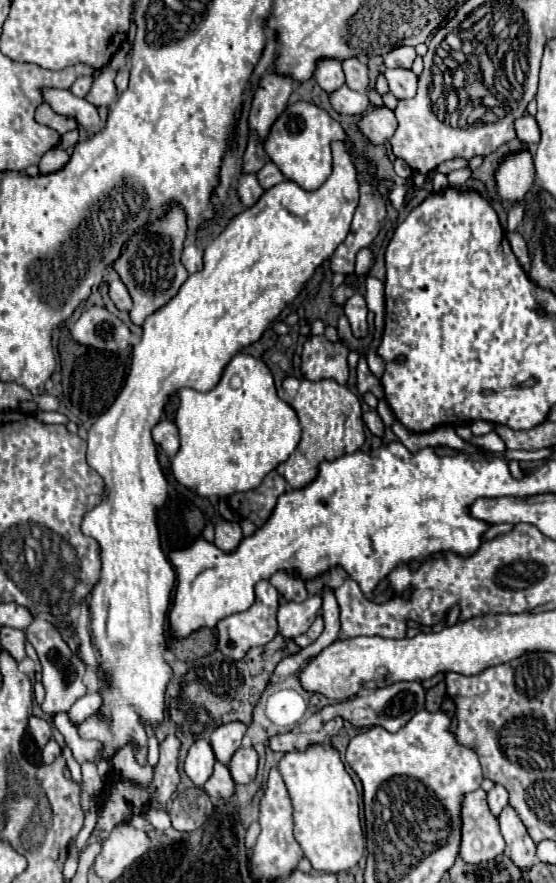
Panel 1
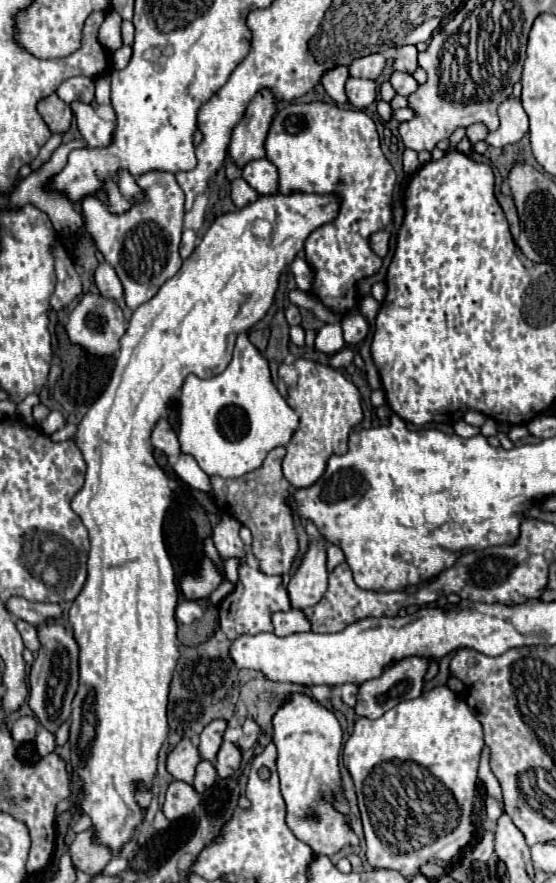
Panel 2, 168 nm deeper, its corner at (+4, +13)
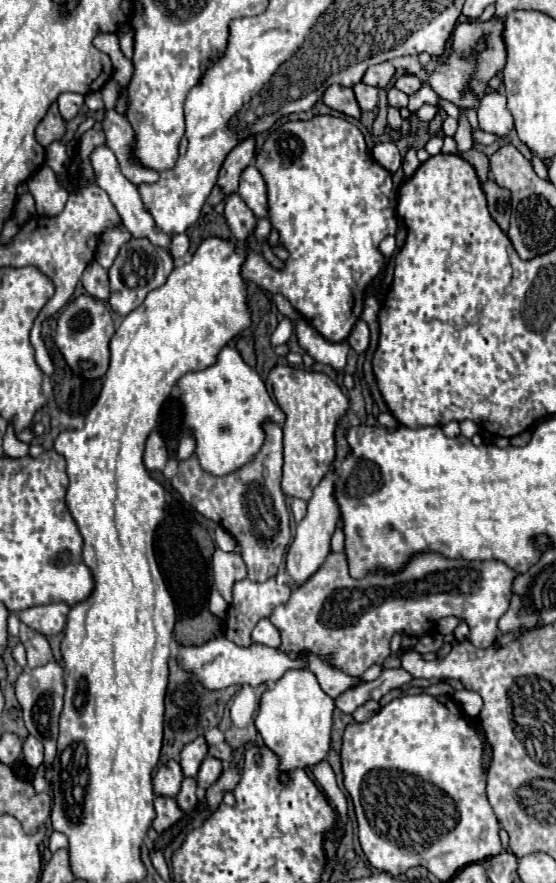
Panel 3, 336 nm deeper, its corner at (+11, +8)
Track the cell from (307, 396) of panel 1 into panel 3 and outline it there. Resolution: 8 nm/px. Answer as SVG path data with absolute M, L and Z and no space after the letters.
M274 366L268 374L268 382L272 382L274 396L282 412L286 414L284 422L284 476L282 476L282 490L292 496L292 498L302 498L310 500L314 486L324 478L324 474L330 470L334 458L336 458L336 424L340 418L346 414L350 402L342 394L336 382L332 382L326 374L322 372L310 372L302 368L292 368L292 366Z

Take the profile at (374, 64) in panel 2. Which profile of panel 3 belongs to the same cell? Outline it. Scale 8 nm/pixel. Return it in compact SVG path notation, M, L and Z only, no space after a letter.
M390 62L384 64L376 64L372 68L368 68L368 72L364 74L364 84L368 86L376 86L376 88L386 88L392 80L392 76L396 74L396 68Z

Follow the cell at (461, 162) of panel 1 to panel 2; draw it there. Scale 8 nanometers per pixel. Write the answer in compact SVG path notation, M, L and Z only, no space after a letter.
M476 123L466 129L466 137L472 145L480 140L484 140L488 135L488 130L483 123Z

